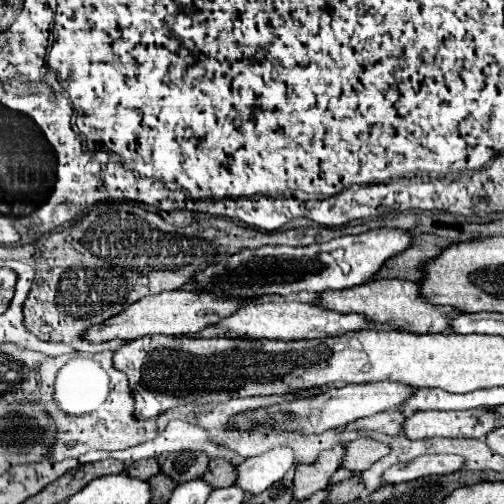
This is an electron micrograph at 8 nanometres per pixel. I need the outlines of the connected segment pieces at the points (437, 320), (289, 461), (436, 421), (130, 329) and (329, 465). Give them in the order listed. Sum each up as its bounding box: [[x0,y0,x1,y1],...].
[[317,280,457,334],[237,448,293,494],[401,408,495,440],[81,290,241,344],[293,446,345,502]]

